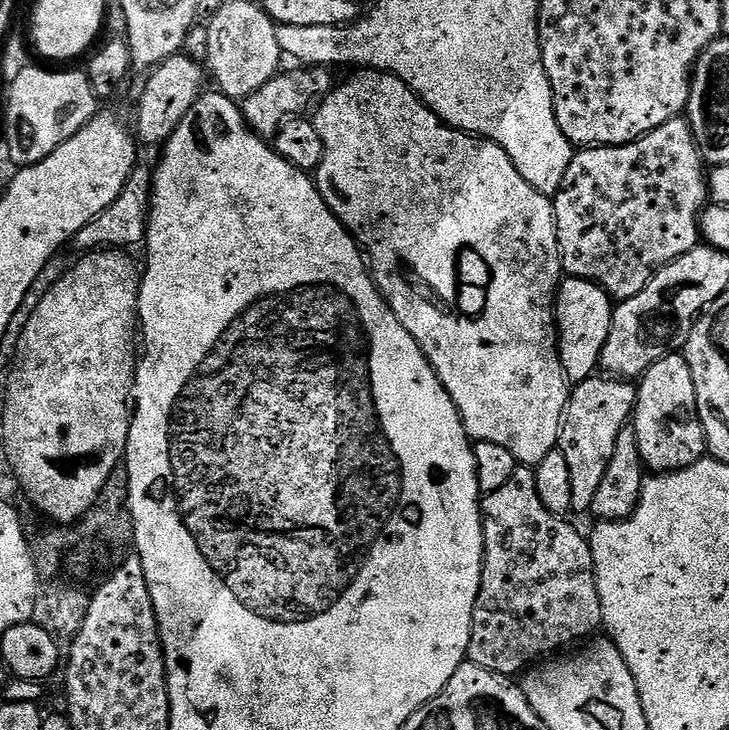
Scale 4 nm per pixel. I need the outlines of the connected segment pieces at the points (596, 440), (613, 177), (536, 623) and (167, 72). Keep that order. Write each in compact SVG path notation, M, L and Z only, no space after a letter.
M600 374L571 389L568 408L564 411L564 423L560 425L558 451L566 454L566 462L570 466L573 513L587 513L591 509L594 494L598 494L598 486L602 486L602 478L606 475L606 466L610 466L610 458L614 458L614 442L618 442L618 434L629 427L636 411L636 389L635 383L605 378Z
M684 118L668 120L658 130L646 134L643 140L635 140L632 144L623 144L617 148L602 148L588 146L577 151L570 162L570 170L566 170L566 178L562 178L562 186L552 200L552 209L556 219L556 237L560 247L560 262L563 271L573 280L589 280L599 288L607 290L613 301L619 302L634 298L638 290L642 290L654 278L658 270L662 270L670 262L682 258L690 250L694 250L701 243L700 214L709 203L708 182L706 179L706 161L700 154L700 148L692 136L692 125Z
M517 466L502 487L487 493L482 500L482 519L484 573L472 615L467 659L482 666L482 670L516 678L533 662L567 649L564 648L567 644L595 637L596 627L599 629L604 623L604 615L598 598L592 545L585 533L583 536L574 525L567 524L565 517L550 514L550 510L542 506L535 467Z
M177 54L166 58L147 73L148 81L145 82L144 89L136 100L134 132L141 141L144 139L148 144L163 145L174 134L182 118L186 118L190 106L194 106L194 102L205 91L205 65L184 55Z

